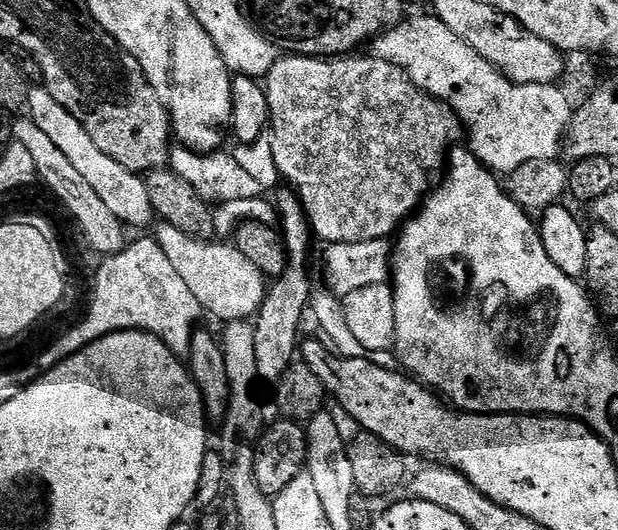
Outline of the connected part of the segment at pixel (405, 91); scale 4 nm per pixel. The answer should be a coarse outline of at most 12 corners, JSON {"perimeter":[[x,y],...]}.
{"perimeter":[[376,56],[278,57],[273,162],[325,244],[396,235],[450,103]]}

